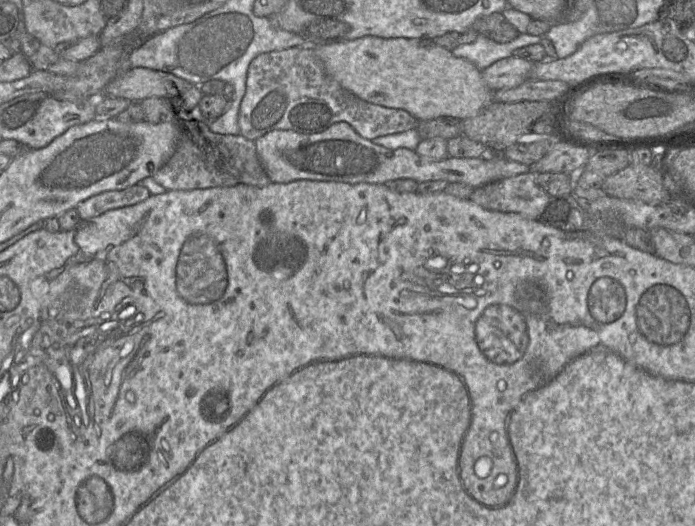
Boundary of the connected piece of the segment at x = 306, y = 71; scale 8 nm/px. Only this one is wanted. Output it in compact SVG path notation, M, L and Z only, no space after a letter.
M292 47L280 51L266 52L259 54L251 61L247 72L246 92L240 105L238 117L240 135L255 141L273 130L316 133L338 122L349 123L360 136L371 141L376 137L416 129L419 124L419 120L406 110L367 102L344 89L326 72L314 48Z

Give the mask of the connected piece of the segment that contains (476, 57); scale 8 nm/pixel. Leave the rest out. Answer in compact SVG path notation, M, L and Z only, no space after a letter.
M529 33L519 34L516 39L507 43L498 43L478 34L474 42L454 48L452 54L472 62L479 70L483 71L498 60L512 56L517 49L540 42L541 37Z

